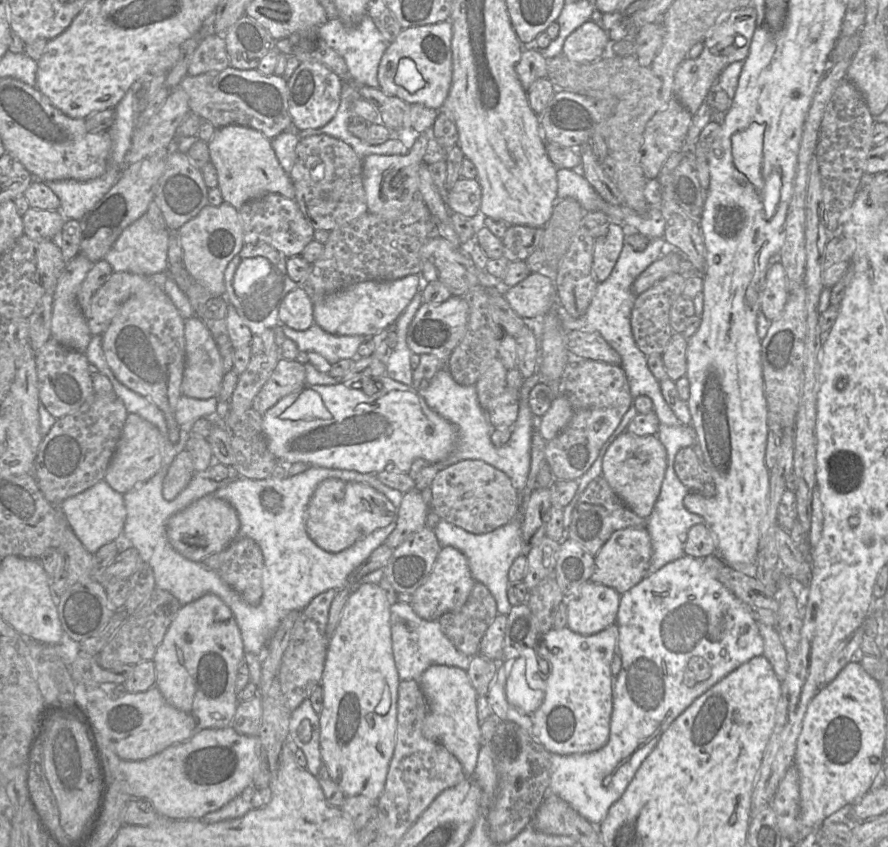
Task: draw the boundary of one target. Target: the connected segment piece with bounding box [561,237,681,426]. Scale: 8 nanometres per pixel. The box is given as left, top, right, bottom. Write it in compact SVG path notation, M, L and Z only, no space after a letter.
M625 237L616 265L609 277L598 284L595 295L585 314L578 318L562 315L561 323L565 332L582 330L599 333L621 356L620 366L626 374L632 398L635 399L641 395L649 397L653 403L653 412L657 415L660 423L668 426L677 426L681 423L664 400L660 390L660 382L650 372L647 365L647 356L636 345L631 329L631 312L637 297L632 290L632 285L636 278L659 259L667 249L668 243L662 237L650 240L644 251L635 251L626 242Z

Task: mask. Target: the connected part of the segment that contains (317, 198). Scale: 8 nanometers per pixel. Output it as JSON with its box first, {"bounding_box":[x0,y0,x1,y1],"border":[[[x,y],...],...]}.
{"bounding_box":[289,134,369,232],"border":[[[326,134],[300,139],[289,177],[295,188],[294,200],[315,230],[331,232],[369,212],[362,163],[354,149],[340,139]]]}

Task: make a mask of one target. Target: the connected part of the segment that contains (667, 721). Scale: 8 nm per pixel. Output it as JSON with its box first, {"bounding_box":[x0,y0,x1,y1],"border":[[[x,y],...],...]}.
{"bounding_box":[549,554,764,826],"border":[[[686,554],[664,565],[658,571],[647,574],[637,585],[621,595],[616,625],[619,630],[617,648],[621,656],[622,666],[613,681],[613,709],[608,742],[601,749],[585,754],[559,755],[551,753],[551,780],[549,792],[566,801],[594,826],[599,826],[605,820],[610,807],[624,794],[643,761],[654,750],[661,736],[674,720],[697,698],[729,673],[753,657],[764,654],[764,640],[759,631],[759,623],[753,618],[747,606],[710,573],[709,569],[704,565],[704,558],[695,558]]]}

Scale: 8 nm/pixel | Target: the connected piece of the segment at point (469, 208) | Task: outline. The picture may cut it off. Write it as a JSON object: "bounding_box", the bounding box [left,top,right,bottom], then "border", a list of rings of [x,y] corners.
{"bounding_box":[446,178,482,218],"border":[[[460,178],[446,194],[446,204],[452,213],[468,218],[480,218],[482,191],[476,178]]]}

